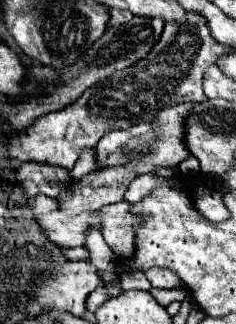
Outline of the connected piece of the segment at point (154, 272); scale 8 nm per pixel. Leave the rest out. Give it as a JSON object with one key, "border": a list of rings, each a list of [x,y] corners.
{"border":[[[154,267],[152,270],[146,270],[146,278],[148,282],[154,286],[154,288],[166,288],[166,290],[172,290],[172,288],[178,288],[182,286],[182,282],[174,276],[174,272],[168,272],[161,267]]]}

